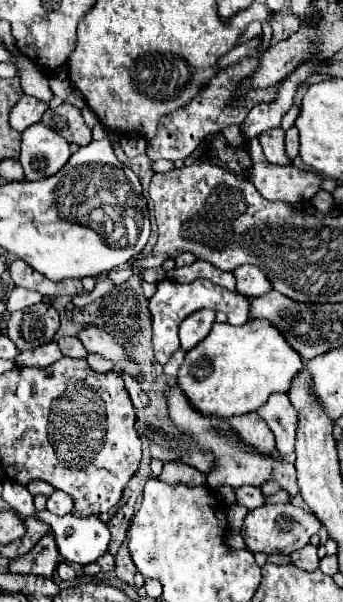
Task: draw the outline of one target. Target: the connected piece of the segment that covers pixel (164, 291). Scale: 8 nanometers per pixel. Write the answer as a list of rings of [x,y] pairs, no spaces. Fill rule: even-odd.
[[[162,279],[156,285],[156,293],[148,303],[148,311],[152,315],[152,343],[154,343],[154,355],[158,359],[158,363],[166,363],[172,353],[180,347],[178,341],[178,325],[192,315],[198,309],[214,309],[214,311],[222,311],[228,317],[228,323],[232,325],[244,325],[248,321],[248,311],[250,305],[244,297],[240,297],[240,293],[232,293],[228,289],[222,289],[214,283],[210,283],[208,279],[196,279],[192,283],[176,283],[170,279]]]

